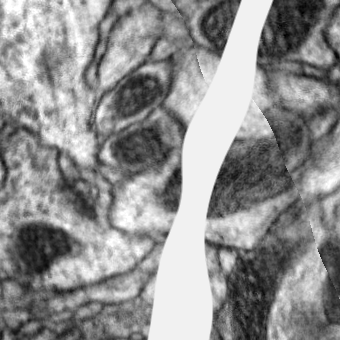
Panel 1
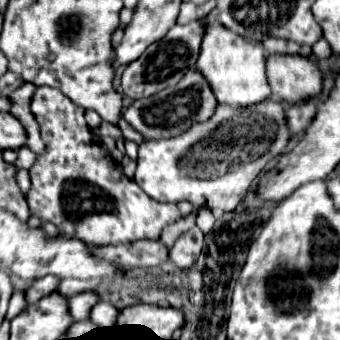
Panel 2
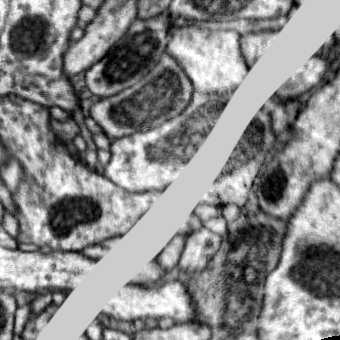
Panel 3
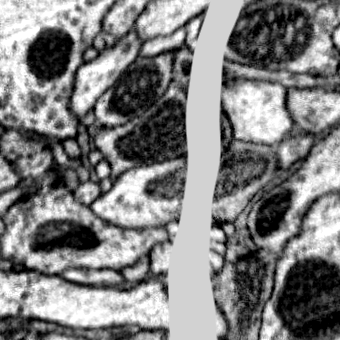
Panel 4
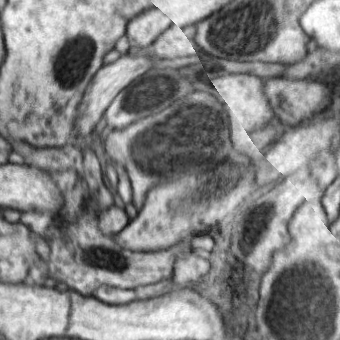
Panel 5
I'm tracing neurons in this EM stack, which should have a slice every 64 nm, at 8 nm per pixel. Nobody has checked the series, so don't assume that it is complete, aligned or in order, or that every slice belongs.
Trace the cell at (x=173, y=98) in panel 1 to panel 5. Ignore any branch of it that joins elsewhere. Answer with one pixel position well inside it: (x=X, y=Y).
(x=240, y=105)

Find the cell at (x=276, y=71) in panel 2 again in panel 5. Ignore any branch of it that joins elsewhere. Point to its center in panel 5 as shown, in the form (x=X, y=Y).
(x=293, y=102)

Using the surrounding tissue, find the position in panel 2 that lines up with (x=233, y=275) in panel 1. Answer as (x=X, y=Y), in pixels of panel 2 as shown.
(x=207, y=237)

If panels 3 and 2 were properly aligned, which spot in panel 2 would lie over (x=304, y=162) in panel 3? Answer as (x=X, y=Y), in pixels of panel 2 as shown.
(x=306, y=161)

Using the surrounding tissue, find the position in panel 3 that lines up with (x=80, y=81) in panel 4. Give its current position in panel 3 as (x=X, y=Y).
(x=65, y=57)

